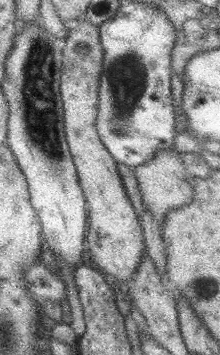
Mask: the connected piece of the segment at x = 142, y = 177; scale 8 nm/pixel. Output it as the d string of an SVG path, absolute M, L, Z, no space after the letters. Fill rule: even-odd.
M174 148L157 150L157 153L145 163L135 167L135 177L142 195L144 205L147 205L151 216L163 225L167 212L184 207L191 203L195 195L192 185L188 182L188 173L181 156Z

